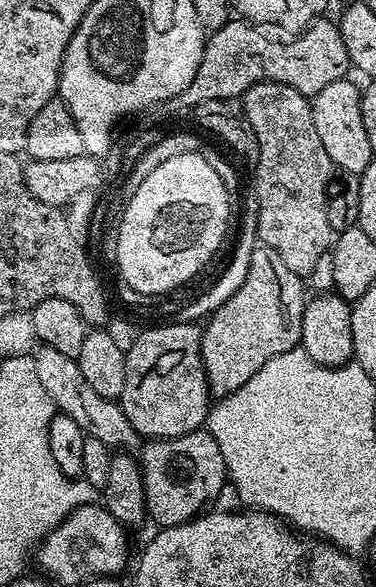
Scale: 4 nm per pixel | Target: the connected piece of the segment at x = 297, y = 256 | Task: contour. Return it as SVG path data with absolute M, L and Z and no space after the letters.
M267 80L254 84L242 95L246 120L254 128L258 140L258 160L256 170L256 230L260 233L259 241L274 248L279 258L288 265L290 272L307 276L314 272L315 262L329 253L334 241L334 231L326 216L328 183L334 177L334 167L322 140L318 140L318 128L314 128L312 103L305 95L298 93L293 86Z

